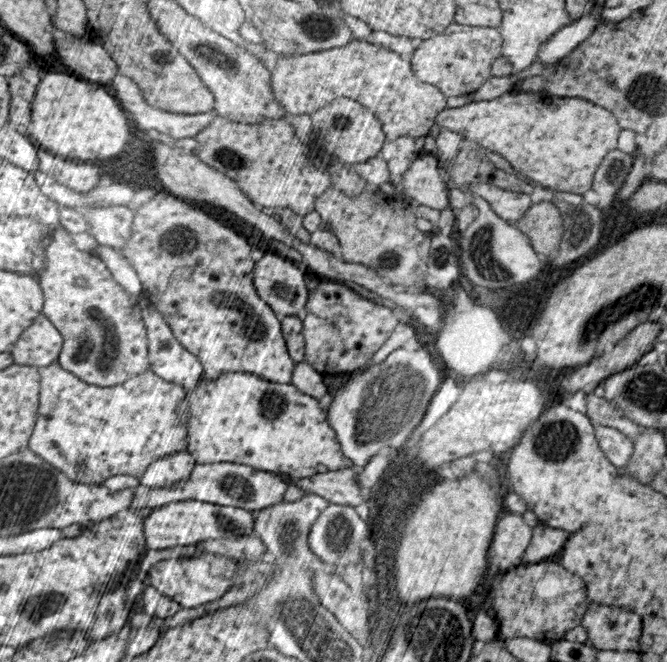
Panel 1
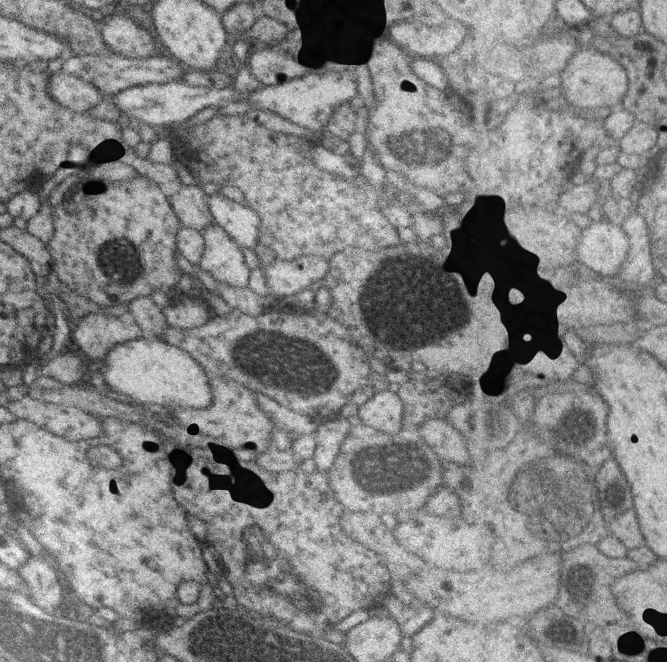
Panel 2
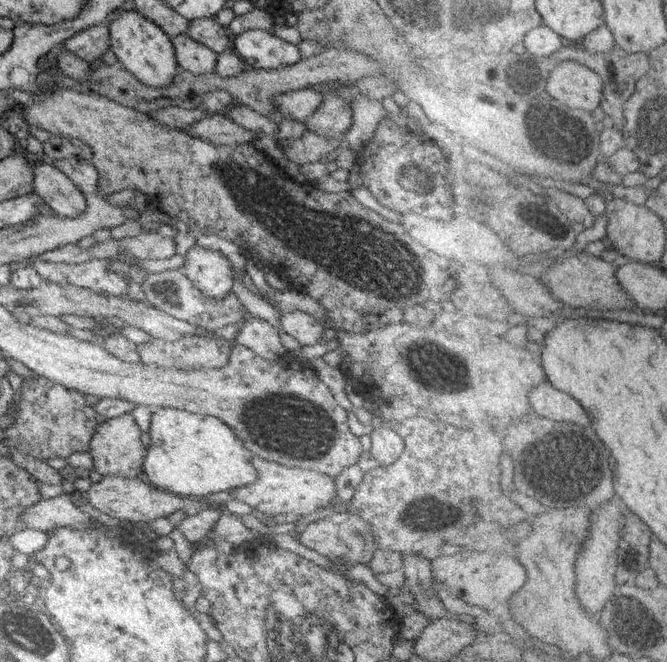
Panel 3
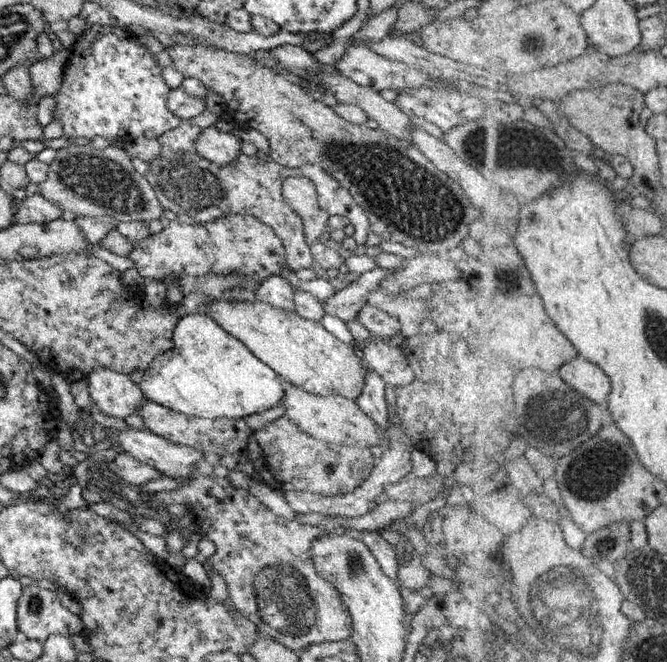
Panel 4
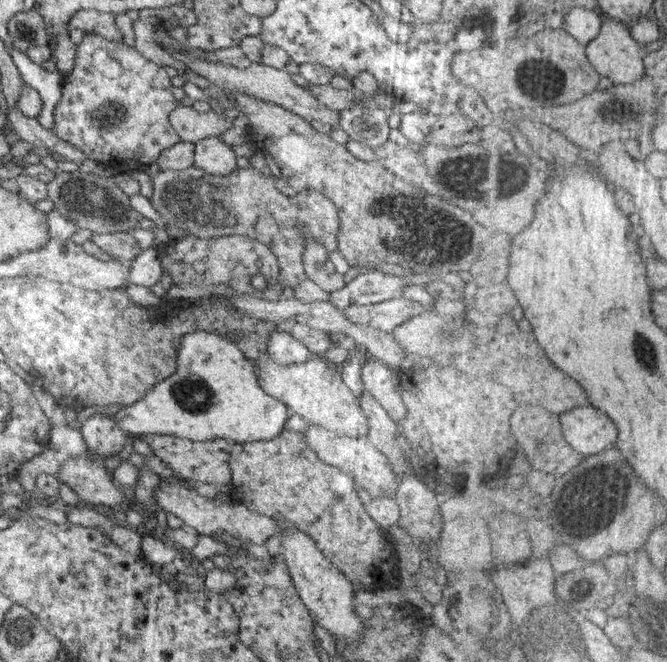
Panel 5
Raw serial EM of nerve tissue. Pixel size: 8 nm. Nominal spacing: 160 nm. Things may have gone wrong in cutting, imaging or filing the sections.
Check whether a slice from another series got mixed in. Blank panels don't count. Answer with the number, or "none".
1

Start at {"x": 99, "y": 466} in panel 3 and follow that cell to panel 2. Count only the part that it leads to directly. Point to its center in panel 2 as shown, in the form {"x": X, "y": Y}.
{"x": 96, "y": 334}

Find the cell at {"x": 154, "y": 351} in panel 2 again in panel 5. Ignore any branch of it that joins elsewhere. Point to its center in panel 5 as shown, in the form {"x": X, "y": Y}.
{"x": 214, "y": 395}

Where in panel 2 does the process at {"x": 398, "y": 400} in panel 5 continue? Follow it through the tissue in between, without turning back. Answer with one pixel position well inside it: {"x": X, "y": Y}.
{"x": 384, "y": 412}

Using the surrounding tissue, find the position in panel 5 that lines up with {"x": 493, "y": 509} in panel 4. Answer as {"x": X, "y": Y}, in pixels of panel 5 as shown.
{"x": 483, "y": 543}

